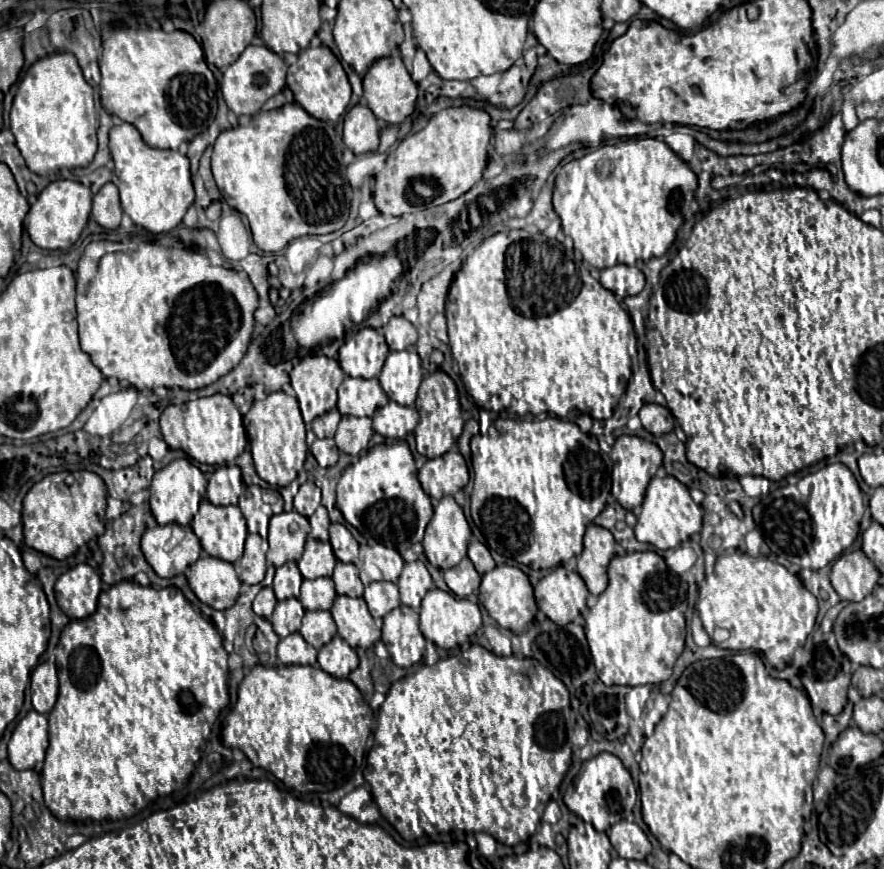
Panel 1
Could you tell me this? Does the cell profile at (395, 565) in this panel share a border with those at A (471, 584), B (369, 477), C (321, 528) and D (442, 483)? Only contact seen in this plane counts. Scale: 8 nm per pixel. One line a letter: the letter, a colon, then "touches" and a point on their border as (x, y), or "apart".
A: apart
B: touches (383, 544)
C: apart
D: apart

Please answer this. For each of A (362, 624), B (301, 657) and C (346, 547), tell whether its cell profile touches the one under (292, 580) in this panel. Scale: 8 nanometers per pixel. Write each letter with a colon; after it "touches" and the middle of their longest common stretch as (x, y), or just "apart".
A: apart
B: apart
C: apart

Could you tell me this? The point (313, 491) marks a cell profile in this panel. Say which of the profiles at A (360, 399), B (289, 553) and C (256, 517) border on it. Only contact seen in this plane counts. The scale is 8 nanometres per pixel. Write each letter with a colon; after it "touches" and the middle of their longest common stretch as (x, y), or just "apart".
A: apart
B: touches (300, 513)
C: apart

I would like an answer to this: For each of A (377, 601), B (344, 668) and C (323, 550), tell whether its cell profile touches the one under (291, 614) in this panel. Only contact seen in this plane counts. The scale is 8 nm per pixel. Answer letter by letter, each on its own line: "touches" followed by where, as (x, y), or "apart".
A: apart
B: apart
C: apart

